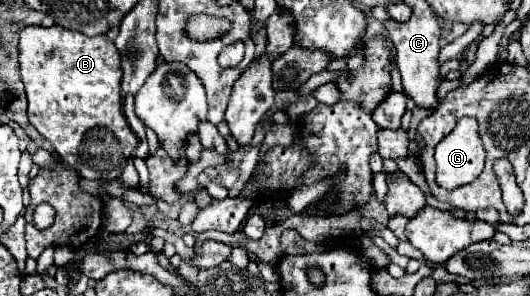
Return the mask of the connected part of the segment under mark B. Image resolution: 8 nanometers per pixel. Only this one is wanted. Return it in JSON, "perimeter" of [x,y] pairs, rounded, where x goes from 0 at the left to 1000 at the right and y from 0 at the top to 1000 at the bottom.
{"perimeter":[[[55,84],[40,105],[36,132],[36,220],[40,260],[47,280],[47,314],[55,341],[55,409],[58,422],[100,490],[119,551],[142,571],[160,605],[206,611],[225,598],[236,564],[236,544],[251,524],[258,497],[258,456],[247,443],[232,368],[228,368],[228,220],[217,145],[198,125],[164,125],[157,111],[96,84]]]}

